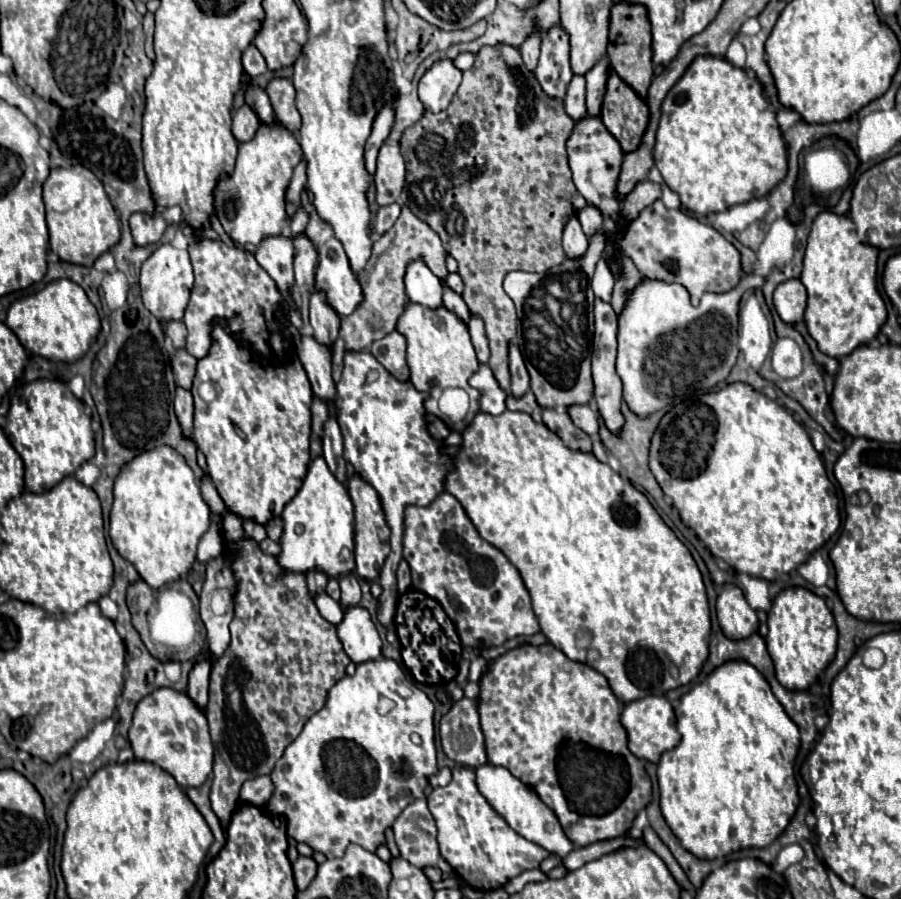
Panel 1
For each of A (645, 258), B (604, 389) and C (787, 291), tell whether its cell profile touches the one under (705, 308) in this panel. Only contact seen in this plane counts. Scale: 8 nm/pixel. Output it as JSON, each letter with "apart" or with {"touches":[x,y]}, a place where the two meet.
{"A":{"touches":[687,288]},"B":{"touches":[615,359]},"C":"apart"}

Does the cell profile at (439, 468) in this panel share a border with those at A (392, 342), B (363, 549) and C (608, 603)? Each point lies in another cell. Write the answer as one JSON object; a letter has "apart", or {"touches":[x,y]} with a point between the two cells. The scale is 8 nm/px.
{"A":{"touches":[385,368]},"B":{"touches":[385,518]},"C":{"touches":[447,472]}}

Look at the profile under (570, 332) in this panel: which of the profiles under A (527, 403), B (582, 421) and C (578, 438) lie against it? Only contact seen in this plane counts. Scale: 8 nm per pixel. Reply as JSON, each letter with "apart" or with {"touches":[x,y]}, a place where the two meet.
{"A":{"touches":[535,398]},"B":{"touches":[578,403]},"C":{"touches":[554,408]}}

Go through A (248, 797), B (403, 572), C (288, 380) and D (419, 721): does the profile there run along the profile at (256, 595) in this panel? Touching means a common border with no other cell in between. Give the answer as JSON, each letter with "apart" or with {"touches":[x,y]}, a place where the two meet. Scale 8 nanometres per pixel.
{"A":{"touches":[246,781]},"B":"apart","C":{"touches":[235,513]},"D":{"touches":[306,721]}}

